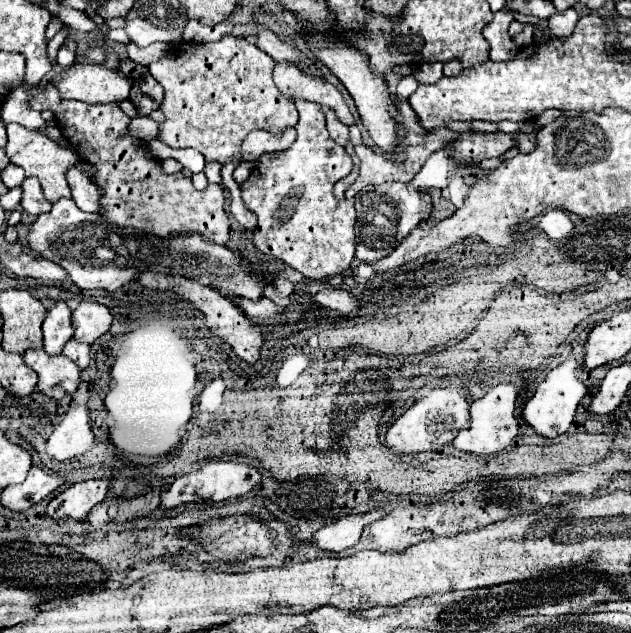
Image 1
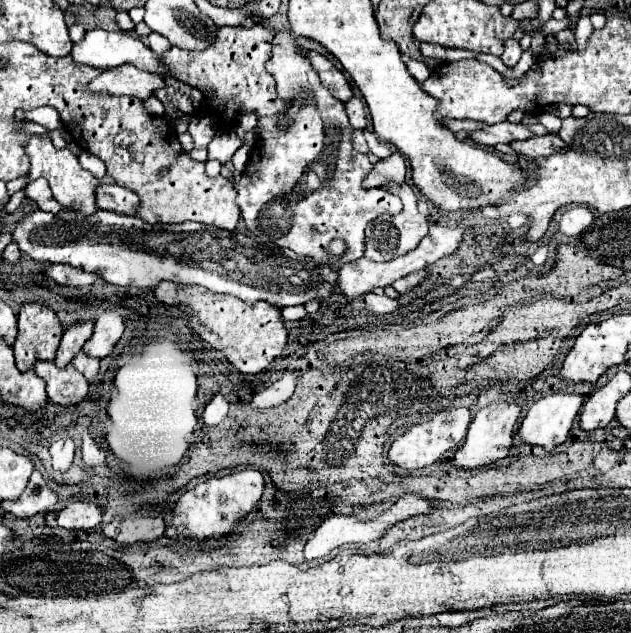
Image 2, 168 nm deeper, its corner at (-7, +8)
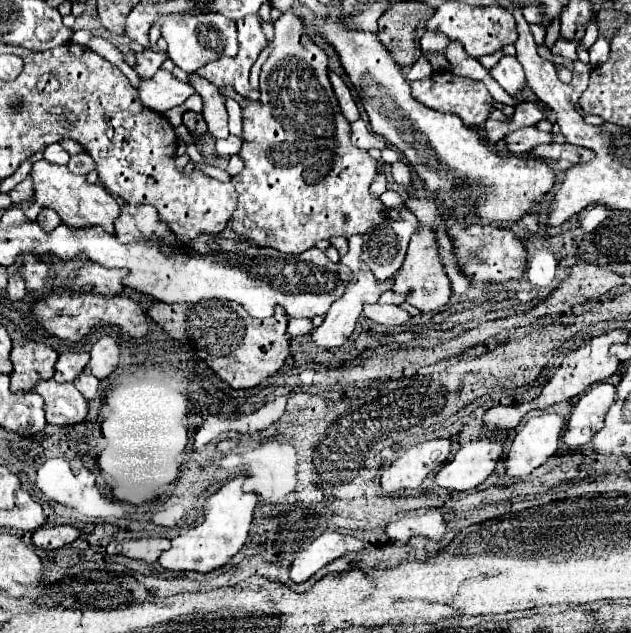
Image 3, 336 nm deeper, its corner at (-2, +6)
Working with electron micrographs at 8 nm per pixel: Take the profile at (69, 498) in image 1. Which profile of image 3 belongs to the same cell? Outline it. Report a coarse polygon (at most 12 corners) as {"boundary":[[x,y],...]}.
{"boundary":[[76,526],[38,528],[32,540],[38,548],[54,550],[82,534]]}

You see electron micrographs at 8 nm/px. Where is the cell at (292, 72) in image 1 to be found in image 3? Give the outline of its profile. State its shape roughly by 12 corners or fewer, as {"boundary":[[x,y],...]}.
{"boundary":[[362,120],[352,122],[352,144],[364,150],[386,146]]}

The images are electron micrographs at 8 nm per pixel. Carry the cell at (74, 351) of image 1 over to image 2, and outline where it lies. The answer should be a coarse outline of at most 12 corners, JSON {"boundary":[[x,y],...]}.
{"boundary":[[79,352],[73,366],[87,378],[95,382],[99,372],[99,360],[89,358]]}

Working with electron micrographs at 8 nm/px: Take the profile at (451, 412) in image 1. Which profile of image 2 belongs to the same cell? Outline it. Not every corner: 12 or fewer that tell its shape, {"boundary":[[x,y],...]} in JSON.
{"boundary":[[439,412],[389,448],[409,472],[435,464],[461,444],[471,412]]}

